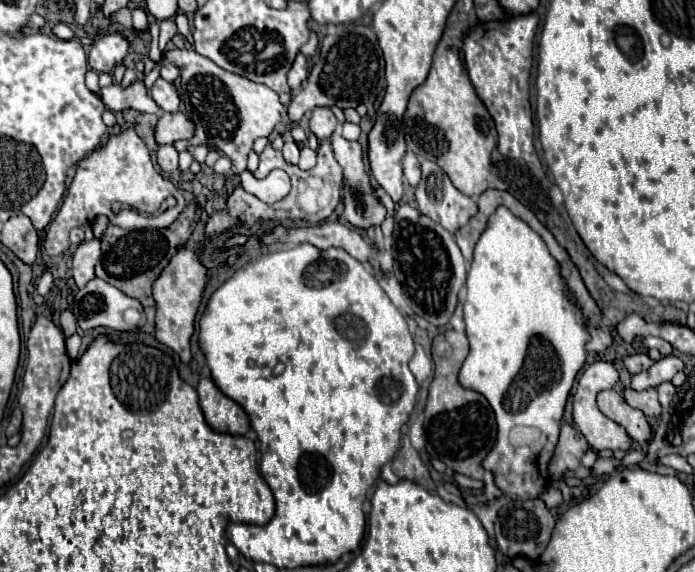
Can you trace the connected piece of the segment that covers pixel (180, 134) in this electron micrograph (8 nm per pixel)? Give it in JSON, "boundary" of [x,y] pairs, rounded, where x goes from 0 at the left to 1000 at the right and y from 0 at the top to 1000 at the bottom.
{"boundary":[[[237,196],[226,213],[226,252],[249,252],[260,241],[275,241],[281,234],[281,217],[275,206],[269,206],[263,196],[243,199]]]}

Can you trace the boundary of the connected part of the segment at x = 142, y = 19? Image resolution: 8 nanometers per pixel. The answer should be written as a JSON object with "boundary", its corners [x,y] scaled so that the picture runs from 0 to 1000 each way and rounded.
{"boundary":[[[197,10],[197,14],[191,17],[191,45],[194,45],[194,52],[200,52],[200,56],[212,52],[212,21],[209,21],[203,10]]]}

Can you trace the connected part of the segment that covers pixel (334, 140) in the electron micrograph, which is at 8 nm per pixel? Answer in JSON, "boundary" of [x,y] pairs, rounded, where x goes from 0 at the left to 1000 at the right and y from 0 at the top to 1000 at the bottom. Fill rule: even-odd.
{"boundary":[[[479,231],[479,238],[473,245],[476,245],[479,266],[482,266],[482,280],[494,290],[494,357],[496,357],[494,378],[514,399],[531,399],[531,395],[548,392],[554,381],[554,364],[551,364],[551,357],[542,353],[540,343],[534,343],[534,322],[531,322],[531,308],[525,304],[522,262],[519,262],[517,248],[496,245],[488,231]]]}

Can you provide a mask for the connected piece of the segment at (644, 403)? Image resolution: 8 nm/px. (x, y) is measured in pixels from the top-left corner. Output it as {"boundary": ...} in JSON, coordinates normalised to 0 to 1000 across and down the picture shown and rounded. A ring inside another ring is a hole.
{"boundary":[[[899,678],[896,692],[899,692],[899,703],[905,703],[905,710],[922,717],[931,731],[945,731],[951,724],[951,706],[945,699],[942,678],[931,678],[925,685],[914,685],[914,682]]]}

